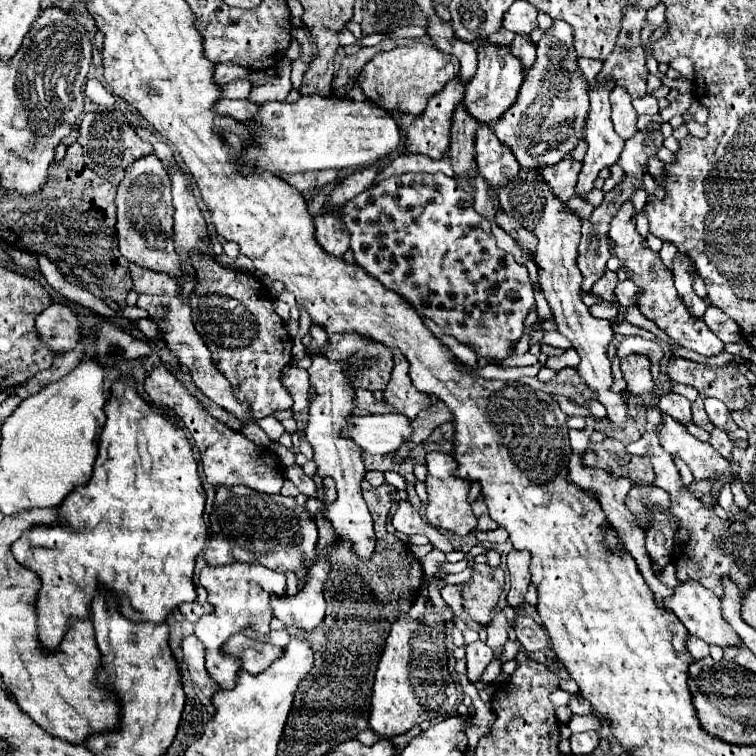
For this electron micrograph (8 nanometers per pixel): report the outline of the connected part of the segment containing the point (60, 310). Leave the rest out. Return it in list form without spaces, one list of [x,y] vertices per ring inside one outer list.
[[[70,301],[52,303],[36,317],[40,341],[56,355],[74,351],[78,337],[78,313]]]

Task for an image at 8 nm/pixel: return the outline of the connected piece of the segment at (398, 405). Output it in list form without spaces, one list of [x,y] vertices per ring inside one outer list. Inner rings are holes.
[[[394,353],[394,369],[392,369],[392,379],[384,391],[384,401],[386,405],[394,407],[398,413],[406,415],[410,421],[430,405],[430,397],[420,393],[410,377],[408,377],[408,363]]]

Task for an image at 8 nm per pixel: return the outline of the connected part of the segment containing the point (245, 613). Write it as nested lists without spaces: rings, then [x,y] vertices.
[[[232,563],[222,567],[204,567],[200,571],[200,585],[208,591],[208,603],[212,603],[212,615],[202,617],[194,625],[194,635],[206,645],[206,669],[210,677],[222,687],[232,689],[238,679],[238,671],[242,667],[240,659],[222,651],[222,645],[230,635],[242,633],[244,629],[254,629],[260,635],[270,633],[272,607],[270,601],[274,597],[286,595],[286,577],[278,571],[266,569],[262,565],[250,563]]]

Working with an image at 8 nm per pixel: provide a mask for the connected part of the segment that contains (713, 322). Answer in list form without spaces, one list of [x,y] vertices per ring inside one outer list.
[[[712,305],[704,313],[704,321],[710,327],[710,331],[714,335],[718,335],[718,339],[722,343],[734,343],[734,341],[740,341],[742,339],[740,327],[730,317],[726,317],[720,309],[716,309]]]

